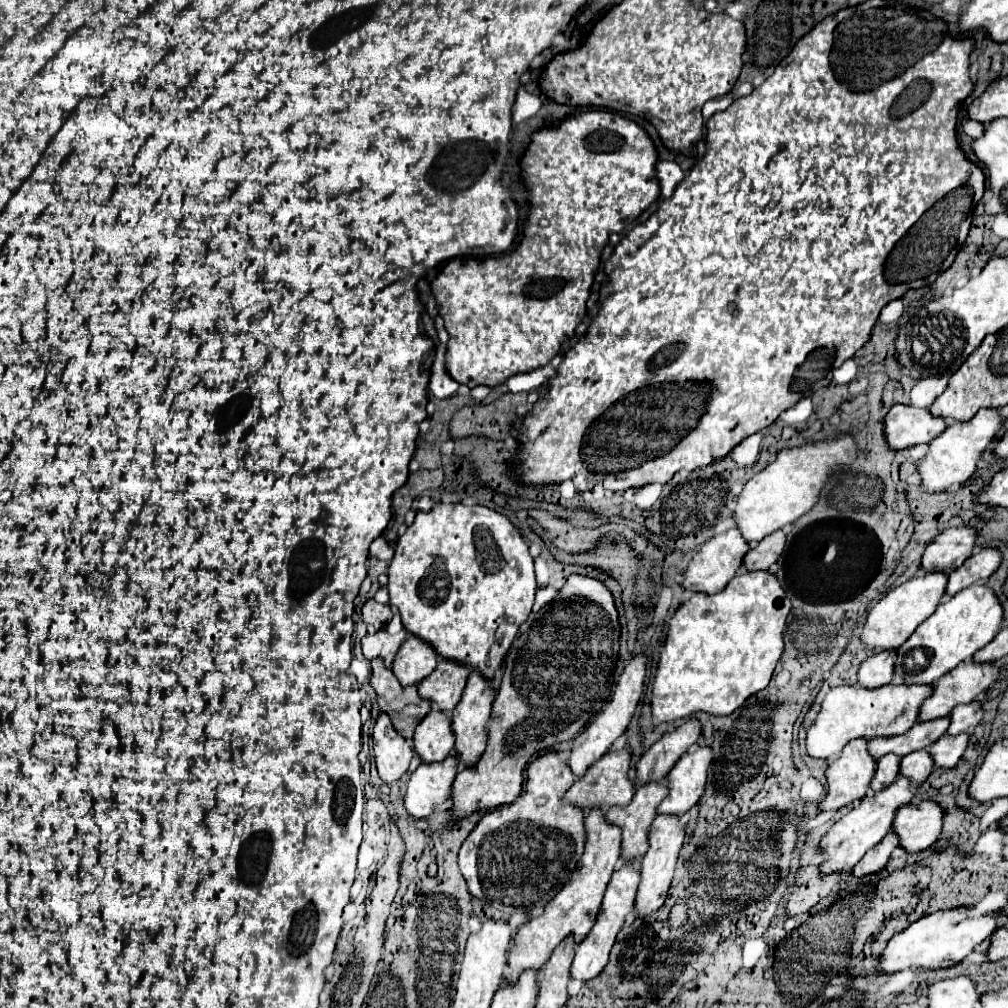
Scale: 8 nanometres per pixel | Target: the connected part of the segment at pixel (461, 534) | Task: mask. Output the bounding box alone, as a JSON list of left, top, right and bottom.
[388,504,536,680]

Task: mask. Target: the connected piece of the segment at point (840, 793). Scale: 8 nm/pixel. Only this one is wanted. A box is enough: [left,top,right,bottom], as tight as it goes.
[818,738,876,810]

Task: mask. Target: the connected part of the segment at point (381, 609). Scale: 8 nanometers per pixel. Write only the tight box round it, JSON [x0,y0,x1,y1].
[362,600,392,630]

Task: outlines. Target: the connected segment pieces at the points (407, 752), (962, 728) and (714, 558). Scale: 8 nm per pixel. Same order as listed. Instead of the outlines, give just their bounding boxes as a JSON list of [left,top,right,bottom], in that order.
[[372,714,414,784],[946,702,982,736],[682,528,750,594]]

